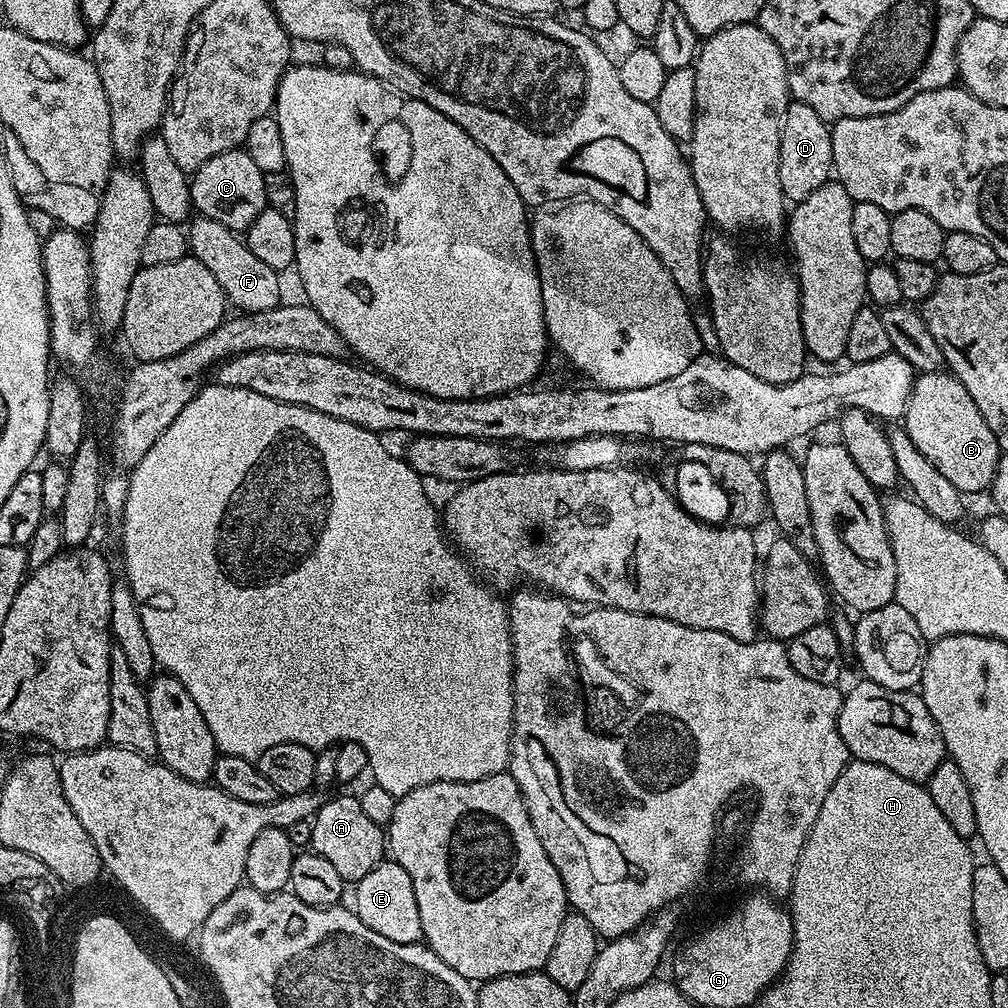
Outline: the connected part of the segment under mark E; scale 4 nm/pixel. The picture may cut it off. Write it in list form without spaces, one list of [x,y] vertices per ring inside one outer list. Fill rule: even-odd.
[[[385,859],[366,878],[355,881],[356,904],[354,911],[356,916],[374,934],[382,934],[382,938],[390,938],[390,942],[399,944],[421,943],[424,931],[422,930],[422,918],[418,918],[418,898],[414,898],[414,886],[410,883],[410,874],[402,870],[402,866],[395,860]]]

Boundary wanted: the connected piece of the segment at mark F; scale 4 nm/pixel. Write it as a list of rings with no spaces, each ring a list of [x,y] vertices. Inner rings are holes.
[[[197,215],[187,225],[186,231],[190,255],[198,262],[202,262],[202,266],[206,266],[210,274],[214,274],[218,286],[222,286],[225,301],[231,307],[233,304],[241,313],[251,314],[265,312],[281,303],[281,273],[266,266],[266,262],[261,262],[254,255],[254,250],[250,250],[247,243],[232,229],[222,226],[222,222],[214,222],[214,218]]]

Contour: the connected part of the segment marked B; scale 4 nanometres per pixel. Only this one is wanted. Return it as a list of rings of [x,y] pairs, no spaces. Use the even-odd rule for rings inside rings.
[[[922,372],[913,379],[912,393],[902,417],[902,426],[910,434],[910,442],[918,446],[918,450],[927,460],[934,462],[942,478],[954,482],[961,494],[980,492],[983,488],[984,491],[991,489],[992,479],[1002,455],[1000,447],[994,438],[994,430],[990,430],[990,426],[986,426],[986,418],[982,418],[982,410],[974,406],[974,398],[970,398],[966,386],[962,386],[962,382],[951,372]]]

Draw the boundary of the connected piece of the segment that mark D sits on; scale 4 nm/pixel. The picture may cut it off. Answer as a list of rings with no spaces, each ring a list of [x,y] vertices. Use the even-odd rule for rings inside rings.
[[[792,100],[780,127],[780,189],[789,201],[805,200],[818,186],[829,183],[833,175],[832,129],[829,121],[818,118],[810,106]]]

